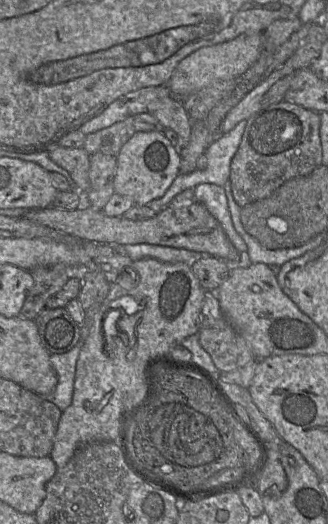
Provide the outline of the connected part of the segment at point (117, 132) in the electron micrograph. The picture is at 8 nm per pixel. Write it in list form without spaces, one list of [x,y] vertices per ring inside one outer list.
[[[148,112],[131,115],[125,118],[123,121],[117,122],[107,128],[86,135],[83,148],[89,155],[93,155],[95,153],[102,153],[117,157],[123,145],[135,133],[147,131],[156,131],[163,133],[164,127],[152,114]]]

